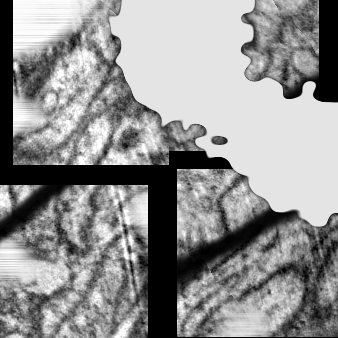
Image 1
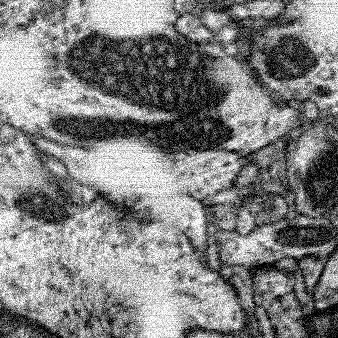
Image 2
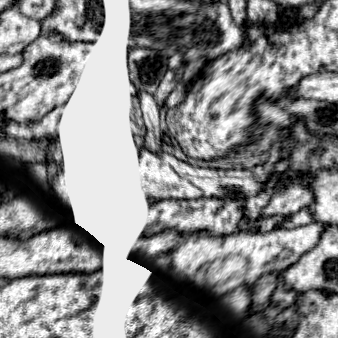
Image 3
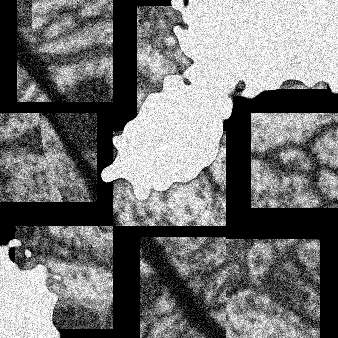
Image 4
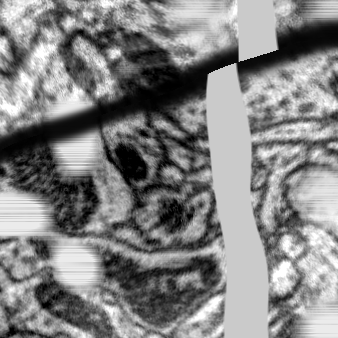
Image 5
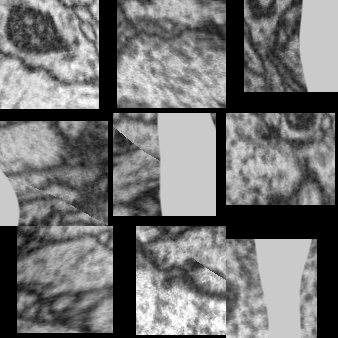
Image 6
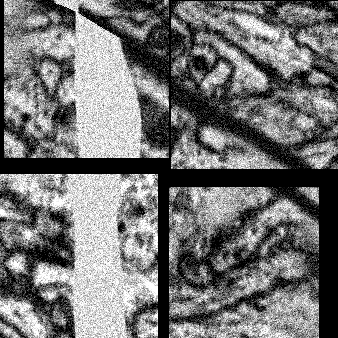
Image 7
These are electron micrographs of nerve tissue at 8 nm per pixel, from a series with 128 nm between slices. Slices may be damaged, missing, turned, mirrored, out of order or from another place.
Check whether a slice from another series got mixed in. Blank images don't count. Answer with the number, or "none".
1

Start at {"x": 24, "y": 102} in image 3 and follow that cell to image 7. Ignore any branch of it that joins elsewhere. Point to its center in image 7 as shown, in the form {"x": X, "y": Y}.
{"x": 249, "y": 79}

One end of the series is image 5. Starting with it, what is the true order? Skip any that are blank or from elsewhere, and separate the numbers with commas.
5, 2, 6, 3, 7, 4

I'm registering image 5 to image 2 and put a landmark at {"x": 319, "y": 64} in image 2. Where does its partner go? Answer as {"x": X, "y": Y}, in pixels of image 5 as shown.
{"x": 70, "y": 319}

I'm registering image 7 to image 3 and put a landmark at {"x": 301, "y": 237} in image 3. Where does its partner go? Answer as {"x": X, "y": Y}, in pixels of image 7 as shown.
{"x": 22, "y": 211}

